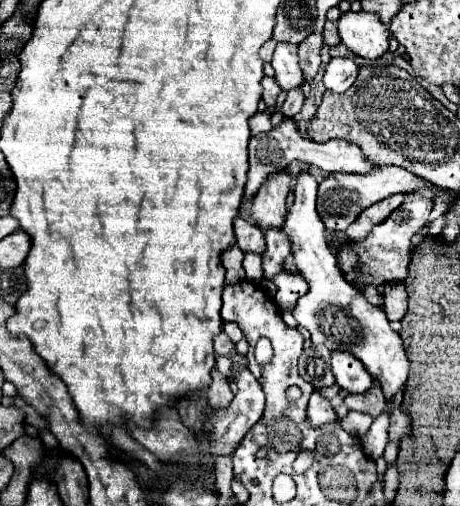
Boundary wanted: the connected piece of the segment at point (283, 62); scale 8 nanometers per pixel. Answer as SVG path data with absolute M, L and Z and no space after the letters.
M278 43L276 51L274 51L272 67L276 71L274 73L274 81L278 83L278 87L284 93L304 85L304 77L302 77L300 65L298 65L298 47L296 45Z

